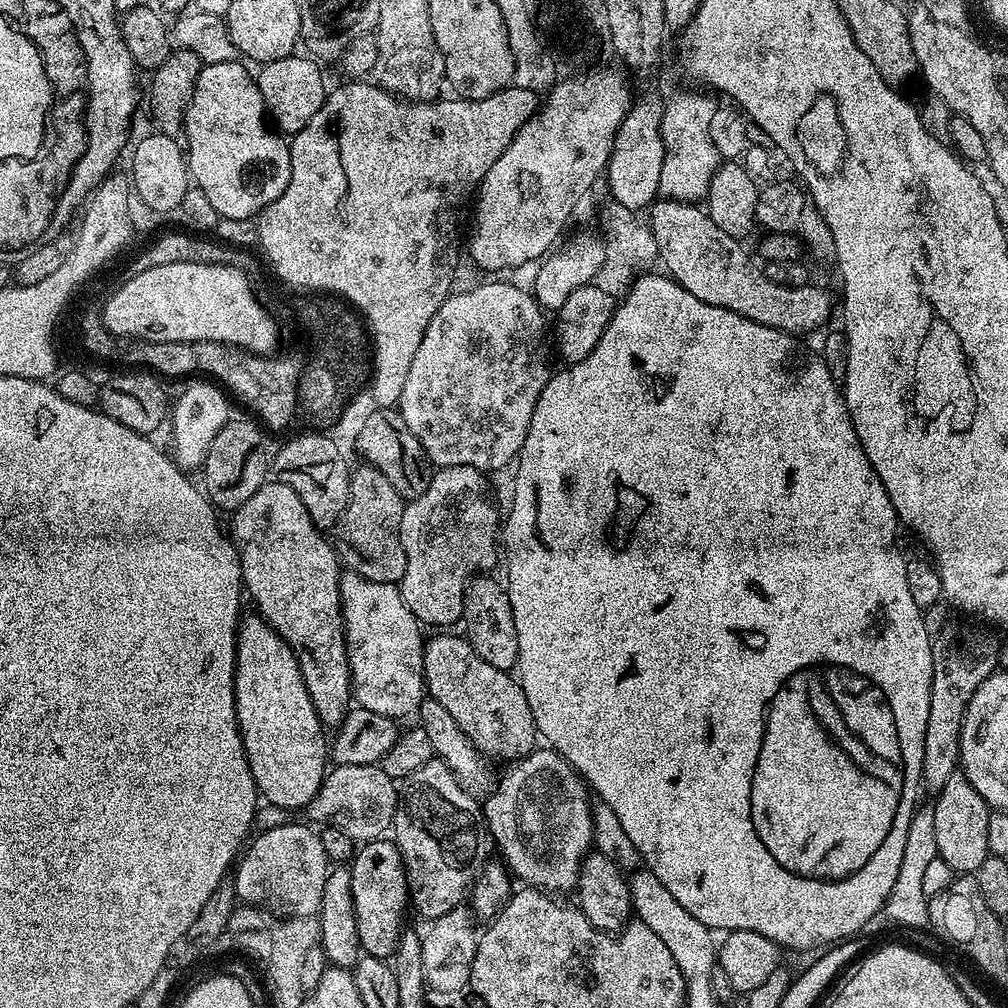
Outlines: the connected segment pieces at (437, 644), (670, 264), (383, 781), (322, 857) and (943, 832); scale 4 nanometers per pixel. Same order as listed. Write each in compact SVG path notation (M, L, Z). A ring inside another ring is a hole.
M463 635L436 636L424 646L424 686L427 695L433 700L442 702L446 711L454 714L454 722L462 726L466 738L476 747L477 752L485 757L497 756L504 762L515 762L522 756L529 756L537 751L538 733L534 714L530 714L530 702L526 702L526 694L522 690L519 679L507 671L490 665L480 658L472 649L471 643Z
M660 198L651 205L648 214L646 223L657 243L659 263L664 263L663 269L690 290L694 298L702 298L702 302L710 302L710 306L734 310L734 314L742 314L742 318L790 332L797 338L803 337L803 332L818 331L831 318L832 296L826 289L815 288L812 284L791 288L771 280L759 268L759 263L748 261L748 252L737 237L714 226L703 207L683 200Z
M337 764L325 775L318 794L314 794L308 803L306 815L309 816L309 821L317 820L317 825L327 825L342 830L342 834L350 834L354 842L367 842L381 839L387 833L384 831L393 827L397 799L397 781L391 780L379 766Z
M289 822L277 828L263 829L259 833L260 837L249 846L244 856L244 872L235 873L234 876L236 895L245 905L259 906L280 918L312 918L319 913L330 861L326 850L322 850L319 835L315 831L311 832L307 823L304 824Z
M957 770L942 786L942 790L935 793L934 803L931 805L934 810L934 835L938 838L938 856L946 862L946 866L952 868L956 874L974 874L978 866L990 855L986 846L986 822L988 821L989 806L970 786L970 782L964 777L963 771Z

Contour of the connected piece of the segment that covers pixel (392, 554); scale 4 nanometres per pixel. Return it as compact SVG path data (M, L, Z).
M361 463L361 468L351 469L349 500L340 516L334 547L343 567L383 584L399 585L406 574L406 550L402 546L400 527L406 503L404 497L390 486L390 478L374 465Z

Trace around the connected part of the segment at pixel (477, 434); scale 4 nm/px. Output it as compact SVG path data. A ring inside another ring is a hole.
M476 284L465 292L453 291L438 306L434 318L430 318L430 326L426 326L426 334L422 334L422 342L414 354L414 362L410 362L410 374L406 374L406 386L402 386L398 411L406 426L410 426L410 434L422 442L422 450L426 450L428 459L436 468L449 468L450 466L474 466L479 472L493 474L499 468L504 468L519 457L522 446L526 442L526 434L530 426L530 418L534 414L534 406L538 406L538 398L554 375L552 356L554 348L550 343L550 328L544 325L545 309L540 307L535 295L516 284Z

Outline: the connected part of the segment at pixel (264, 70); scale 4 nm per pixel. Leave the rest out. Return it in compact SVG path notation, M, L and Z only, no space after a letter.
M289 54L277 60L261 63L259 65L260 73L257 71L254 76L271 123L281 133L288 132L287 134L295 134L304 129L310 122L310 118L314 118L314 114L318 114L326 95L324 76L320 73L319 68L321 65L307 55L304 55L305 57L296 55Z

